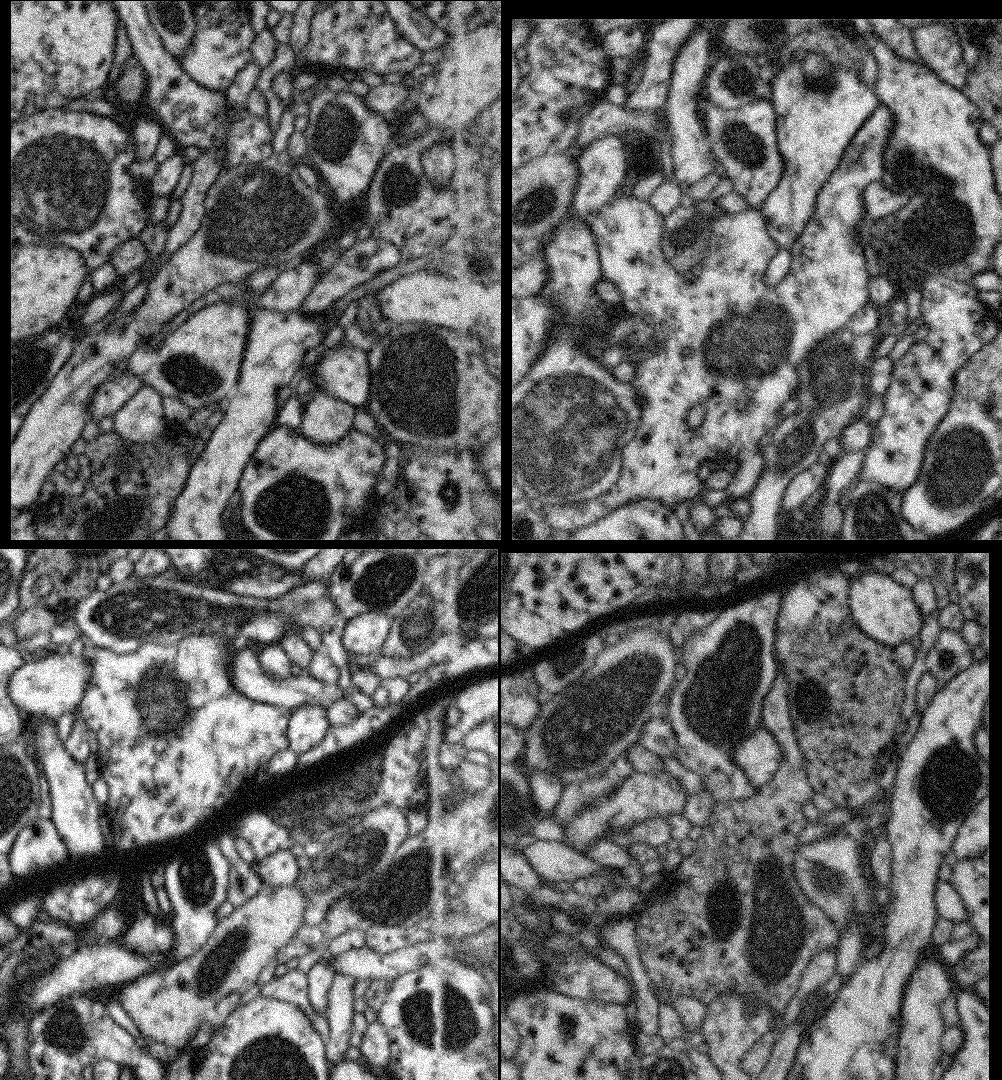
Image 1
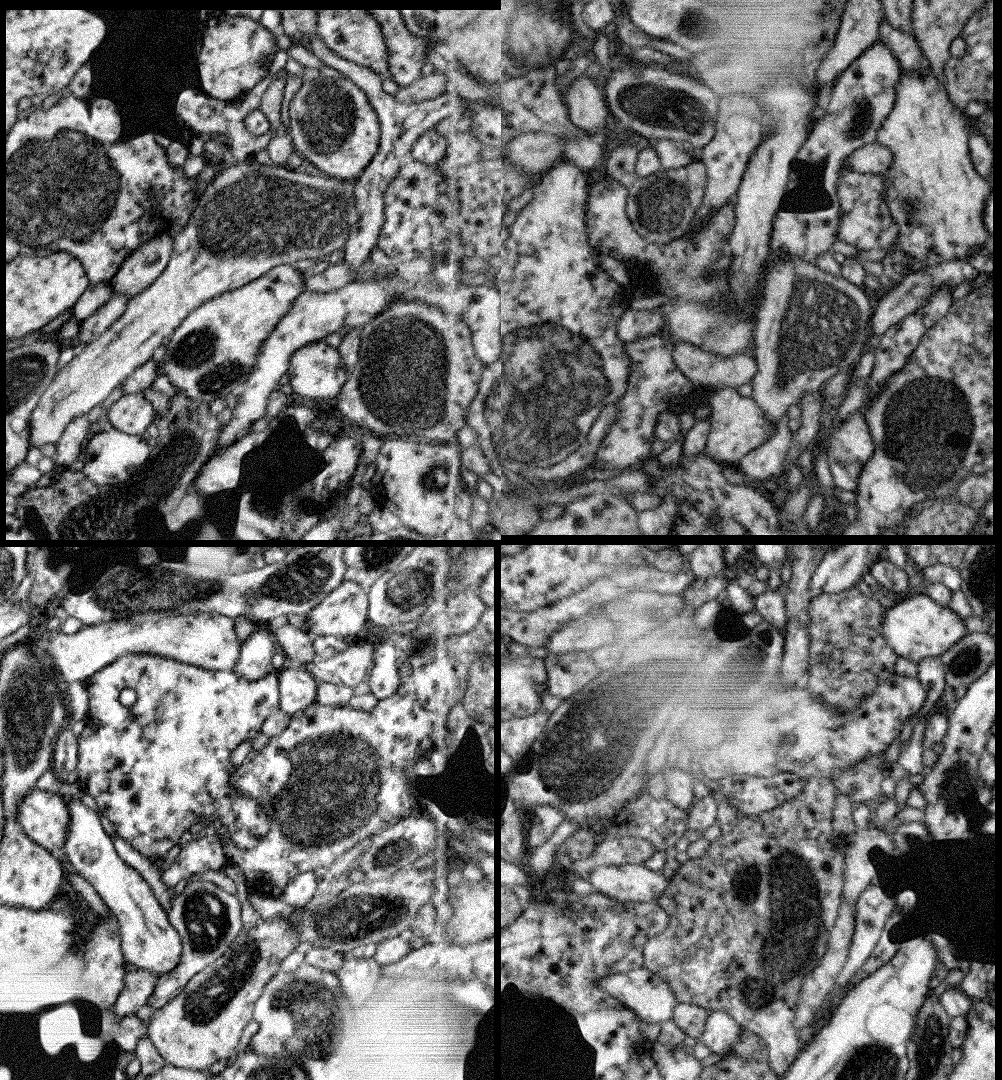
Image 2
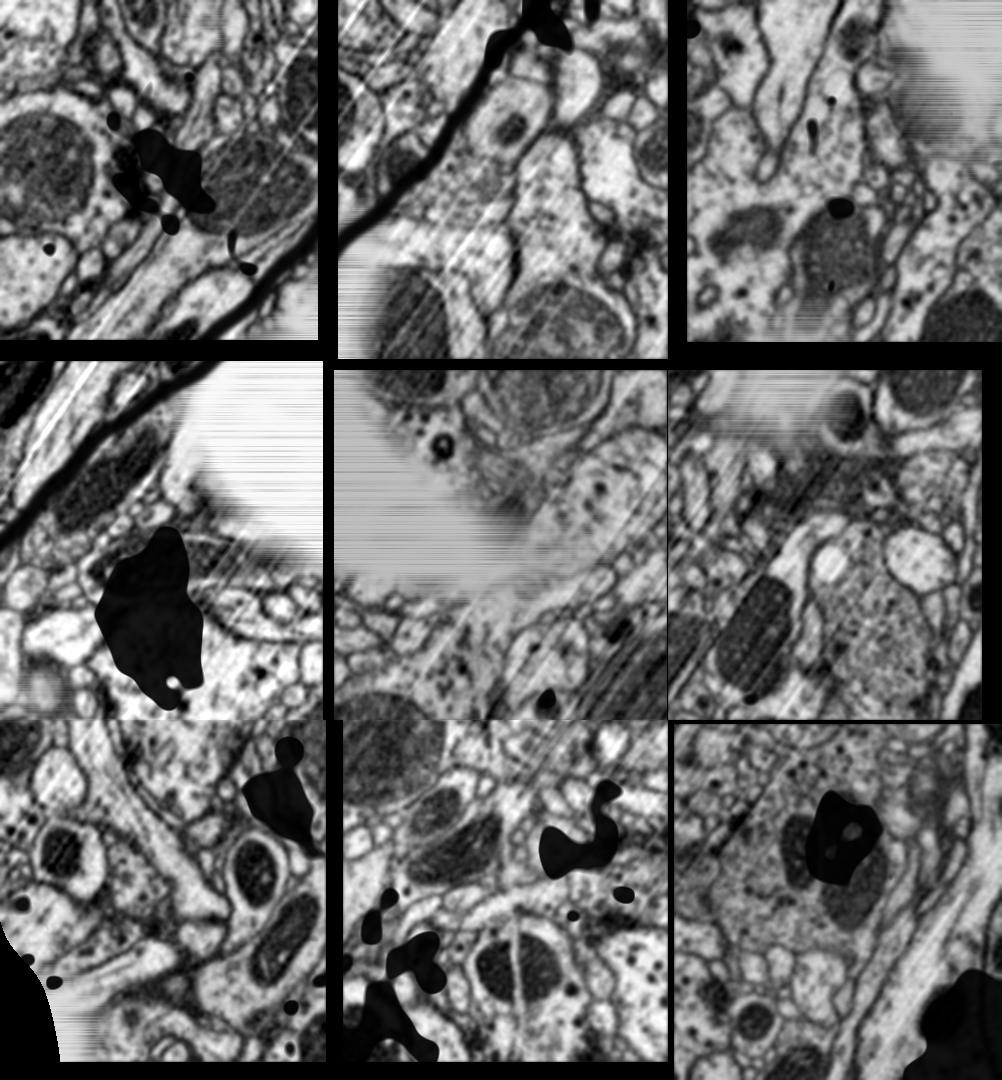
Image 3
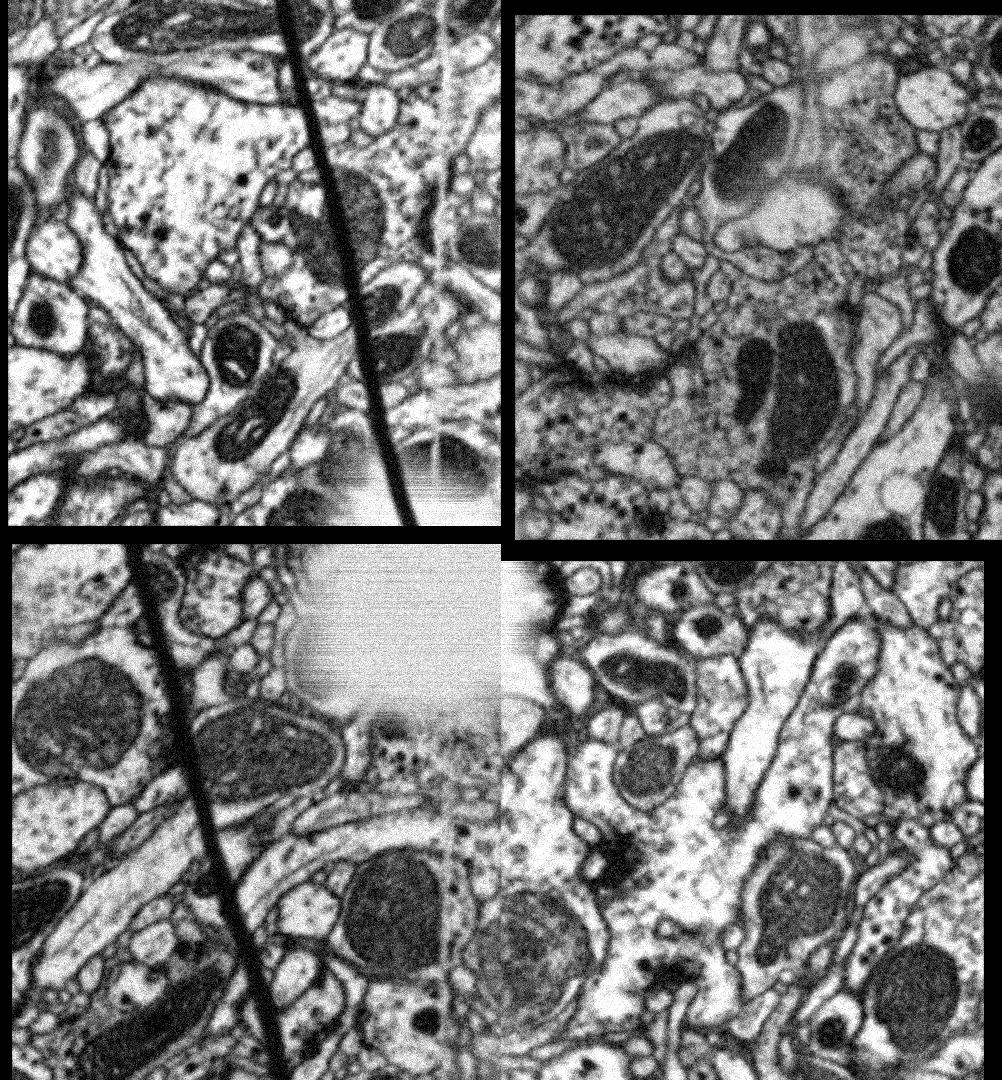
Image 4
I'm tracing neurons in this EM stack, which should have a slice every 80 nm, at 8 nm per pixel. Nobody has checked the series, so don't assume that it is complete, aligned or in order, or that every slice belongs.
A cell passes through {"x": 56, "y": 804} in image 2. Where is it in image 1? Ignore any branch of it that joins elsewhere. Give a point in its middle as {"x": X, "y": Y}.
{"x": 39, "y": 854}

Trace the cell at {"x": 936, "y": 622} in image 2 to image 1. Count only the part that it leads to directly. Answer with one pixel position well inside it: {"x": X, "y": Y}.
{"x": 887, "y": 612}

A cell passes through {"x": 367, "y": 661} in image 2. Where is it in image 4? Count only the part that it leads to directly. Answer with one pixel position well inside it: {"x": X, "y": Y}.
{"x": 331, "y": 111}

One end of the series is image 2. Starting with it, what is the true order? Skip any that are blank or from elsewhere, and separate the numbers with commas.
2, 4, 3, 1

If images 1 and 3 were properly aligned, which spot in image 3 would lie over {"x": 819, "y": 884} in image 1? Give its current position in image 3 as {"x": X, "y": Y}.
{"x": 892, "y": 820}

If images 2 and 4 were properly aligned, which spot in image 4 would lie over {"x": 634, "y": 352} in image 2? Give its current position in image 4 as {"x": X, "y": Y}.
{"x": 619, "y": 919}

